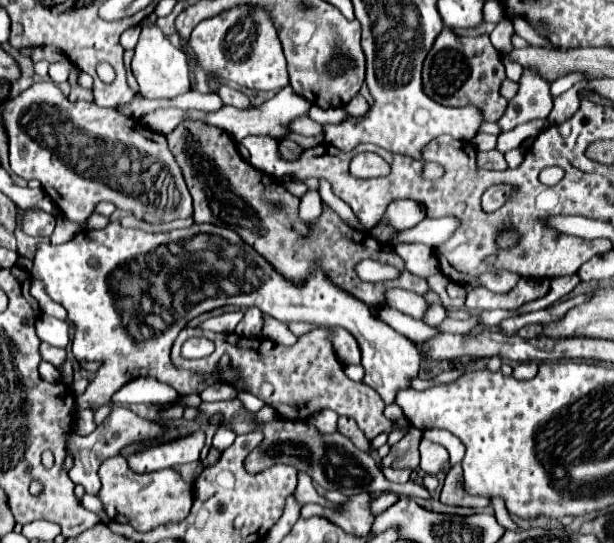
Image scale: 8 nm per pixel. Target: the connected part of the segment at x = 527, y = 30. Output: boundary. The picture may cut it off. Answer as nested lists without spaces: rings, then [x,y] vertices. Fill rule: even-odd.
[[[506,17],[507,19],[510,19],[514,26],[515,33],[524,38],[527,42],[529,42],[532,46],[535,47],[541,47],[545,48],[550,45],[550,41],[545,40],[538,36],[535,31],[528,25],[524,19],[520,17],[510,18]]]

